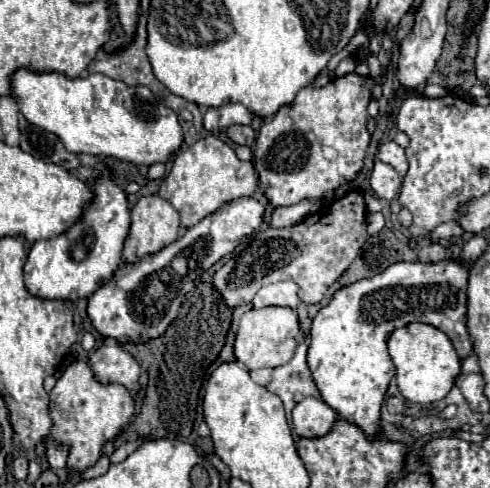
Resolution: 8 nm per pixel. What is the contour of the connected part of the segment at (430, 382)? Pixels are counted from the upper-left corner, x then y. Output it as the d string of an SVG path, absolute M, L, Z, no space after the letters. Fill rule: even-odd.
M409 324L389 336L389 354L395 364L395 380L405 400L415 404L431 404L449 394L461 374L461 358L451 340L429 324Z

